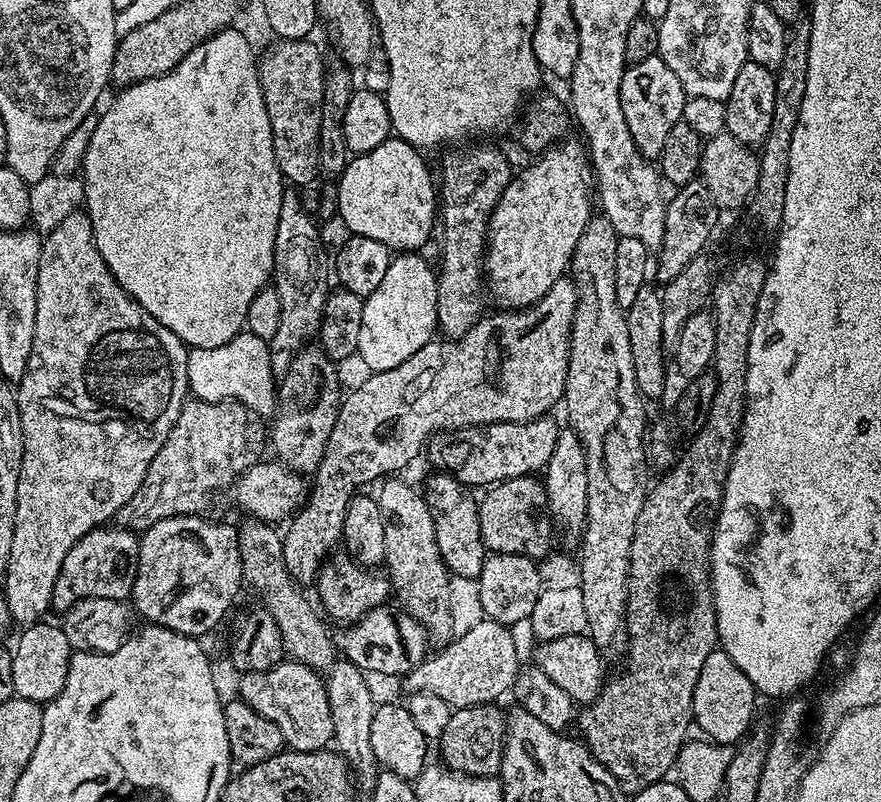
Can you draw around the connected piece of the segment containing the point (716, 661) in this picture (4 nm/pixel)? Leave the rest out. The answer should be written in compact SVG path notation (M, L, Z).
M717 650L706 658L702 674L698 674L698 686L694 686L692 719L695 727L700 727L704 731L701 733L712 743L732 746L749 735L753 727L752 719L756 716L756 700L758 693L750 678L746 678L746 674L734 666L734 658L730 658L730 654Z

